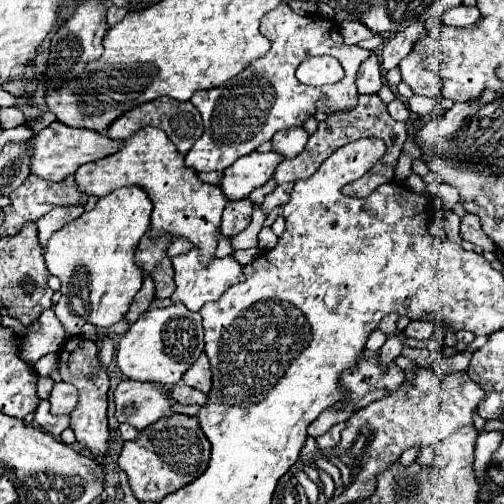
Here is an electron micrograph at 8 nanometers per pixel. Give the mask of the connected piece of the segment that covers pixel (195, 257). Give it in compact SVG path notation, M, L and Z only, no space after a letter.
M191 249L189 253L181 253L177 257L171 259L173 269L175 269L175 293L171 295L171 301L177 303L185 303L187 309L191 311L199 311L205 303L209 301L217 301L231 285L243 281L243 267L239 265L239 261L235 259L235 255L227 255L223 259L219 257L211 257L209 265L203 265L201 261L201 251L199 249Z

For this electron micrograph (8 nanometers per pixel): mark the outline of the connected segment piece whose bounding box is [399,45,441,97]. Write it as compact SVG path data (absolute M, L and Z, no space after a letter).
M417 45L407 55L407 59L399 63L399 69L401 69L403 81L413 89L413 93L425 95L425 97L441 97L441 81L433 71L425 67L425 55Z

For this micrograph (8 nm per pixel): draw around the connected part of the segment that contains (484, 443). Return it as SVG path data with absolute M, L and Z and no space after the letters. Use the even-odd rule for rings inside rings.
M481 431L475 443L475 461L473 469L475 475L483 475L487 465L491 463L491 457L499 448L503 435L501 431Z

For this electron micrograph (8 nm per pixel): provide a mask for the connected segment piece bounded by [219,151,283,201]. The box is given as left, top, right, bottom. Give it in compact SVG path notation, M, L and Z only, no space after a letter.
M253 151L245 157L239 157L239 161L235 161L231 167L223 171L223 179L219 187L223 189L227 199L235 201L235 199L249 197L253 189L265 185L273 177L281 161L283 155L275 151L267 151L267 153Z

